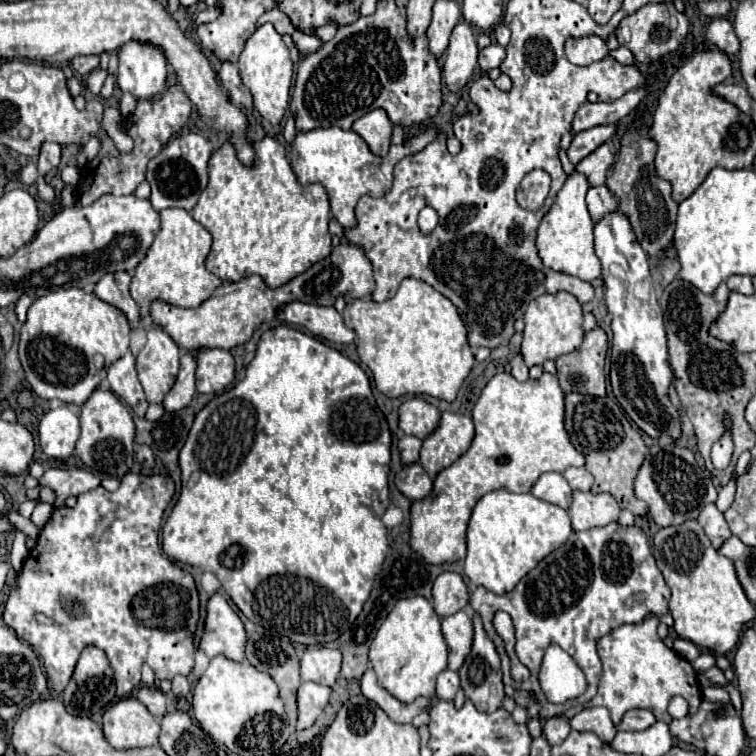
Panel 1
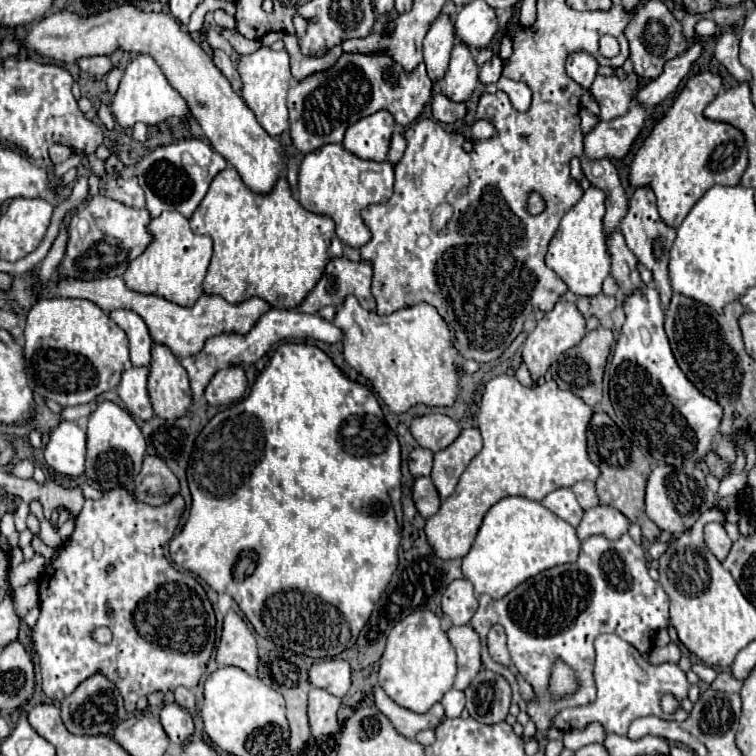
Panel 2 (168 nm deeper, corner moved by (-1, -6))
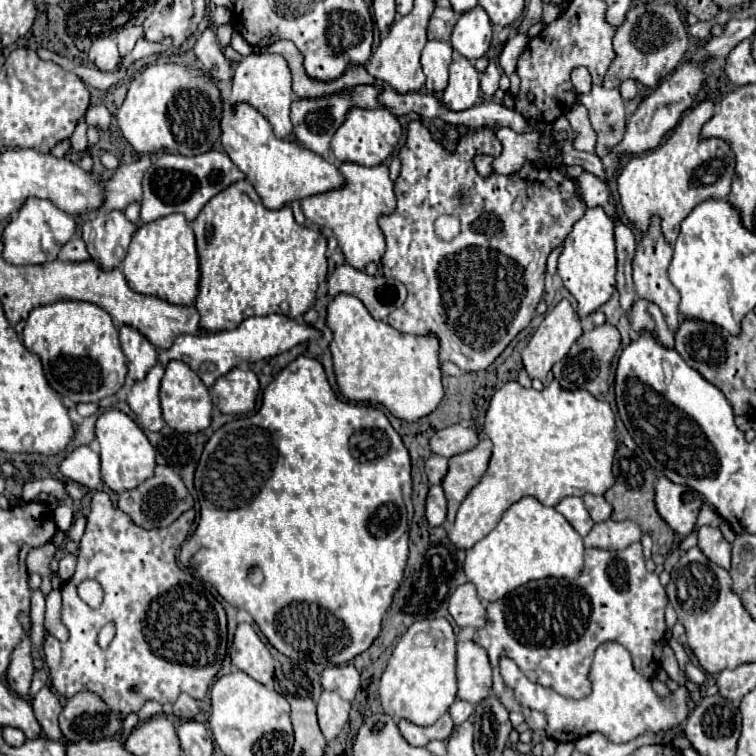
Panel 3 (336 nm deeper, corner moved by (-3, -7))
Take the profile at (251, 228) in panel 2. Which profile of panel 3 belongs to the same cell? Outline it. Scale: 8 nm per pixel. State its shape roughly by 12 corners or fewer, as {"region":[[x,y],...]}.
{"region":[[242,179],[192,221],[210,333],[302,319],[326,235]]}

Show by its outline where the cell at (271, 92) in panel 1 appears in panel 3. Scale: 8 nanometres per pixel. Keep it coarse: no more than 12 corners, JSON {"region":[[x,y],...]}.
{"region":[[274,53],[244,57],[230,103],[258,109],[284,139],[293,130],[292,75]]}

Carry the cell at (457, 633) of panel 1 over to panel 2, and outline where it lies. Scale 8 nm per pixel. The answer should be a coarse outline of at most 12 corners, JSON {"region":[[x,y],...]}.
{"region":[[452,626],[458,654],[454,688],[466,690],[482,670],[480,638],[470,626]]}

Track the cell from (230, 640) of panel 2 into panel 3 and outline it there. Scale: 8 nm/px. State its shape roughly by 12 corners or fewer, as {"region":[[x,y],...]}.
{"region":[[248,623],[236,627],[230,661],[262,685],[274,659]]}

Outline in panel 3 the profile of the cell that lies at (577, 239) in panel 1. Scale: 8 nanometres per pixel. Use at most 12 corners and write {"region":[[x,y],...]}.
{"region":[[588,207],[558,275],[586,317],[616,287],[614,225]]}

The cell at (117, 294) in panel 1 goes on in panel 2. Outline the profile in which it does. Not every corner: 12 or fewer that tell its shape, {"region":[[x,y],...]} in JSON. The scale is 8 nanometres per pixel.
{"region":[[130,310],[110,318],[126,332],[134,366],[150,366],[152,338]]}

